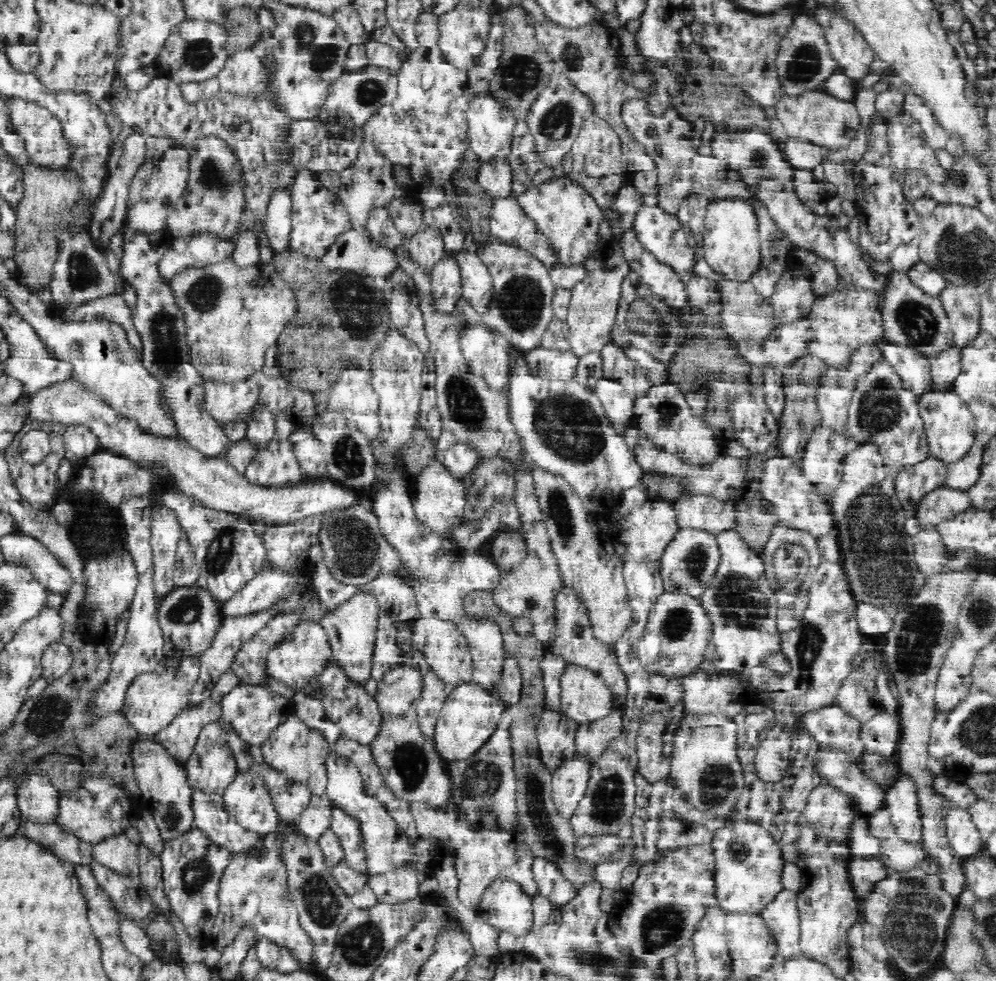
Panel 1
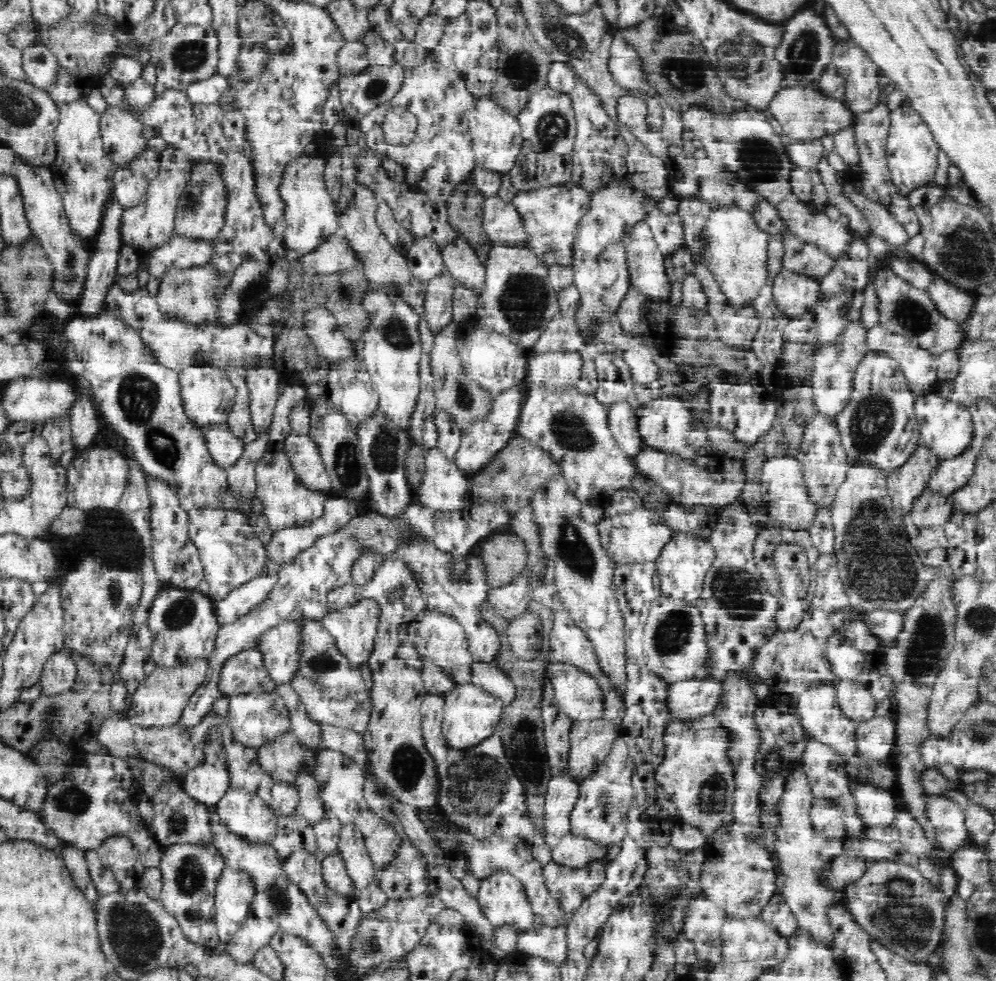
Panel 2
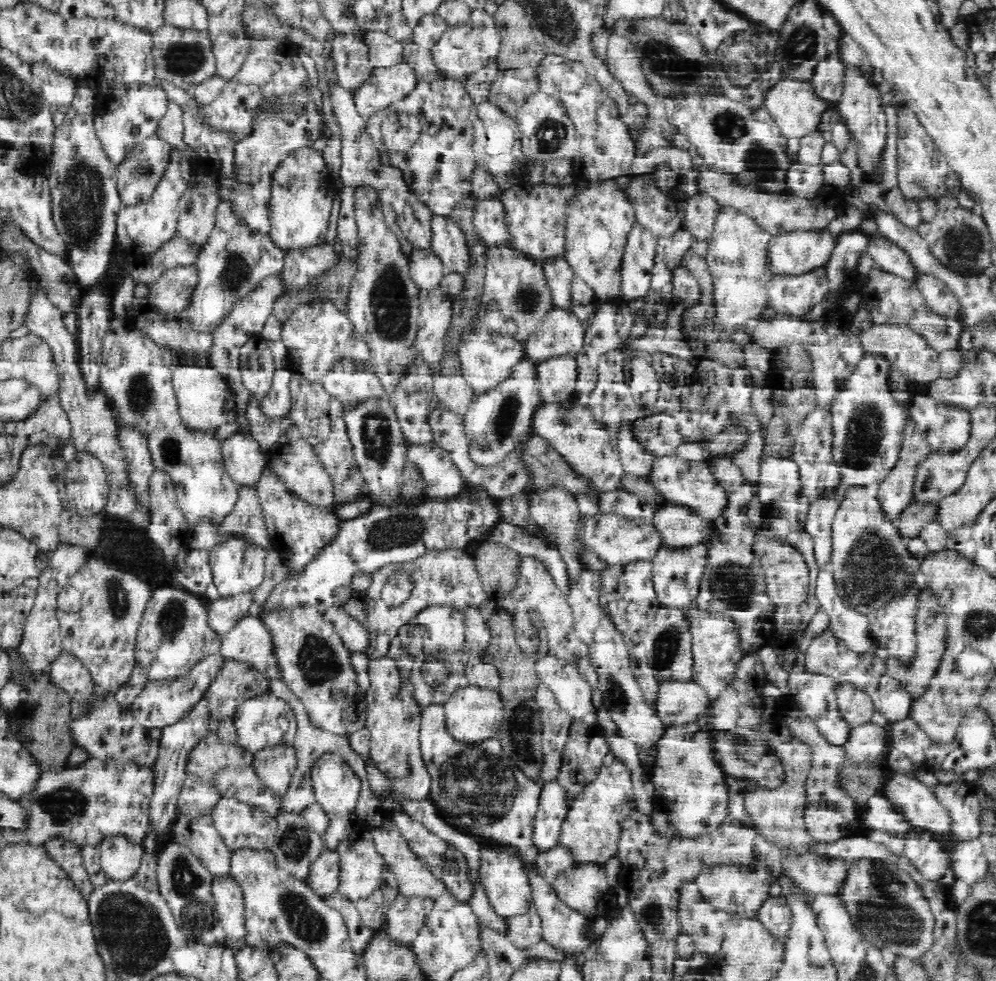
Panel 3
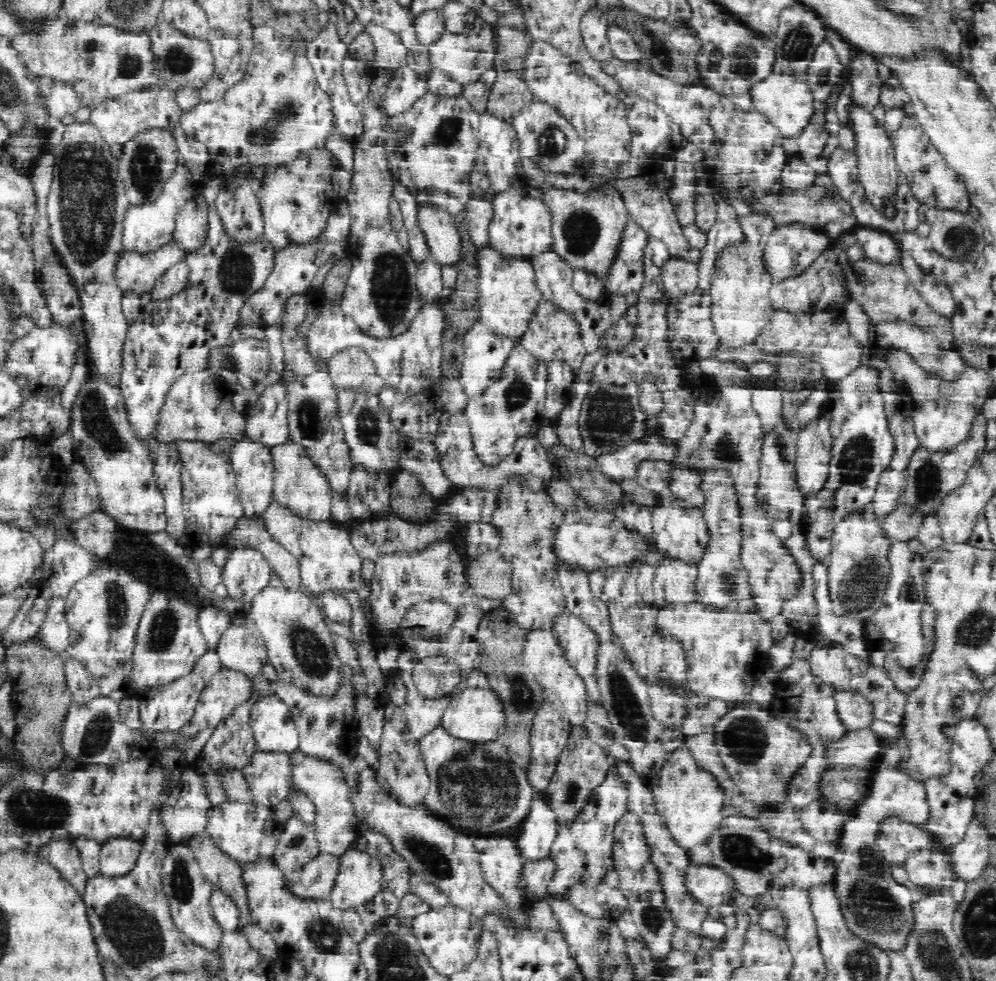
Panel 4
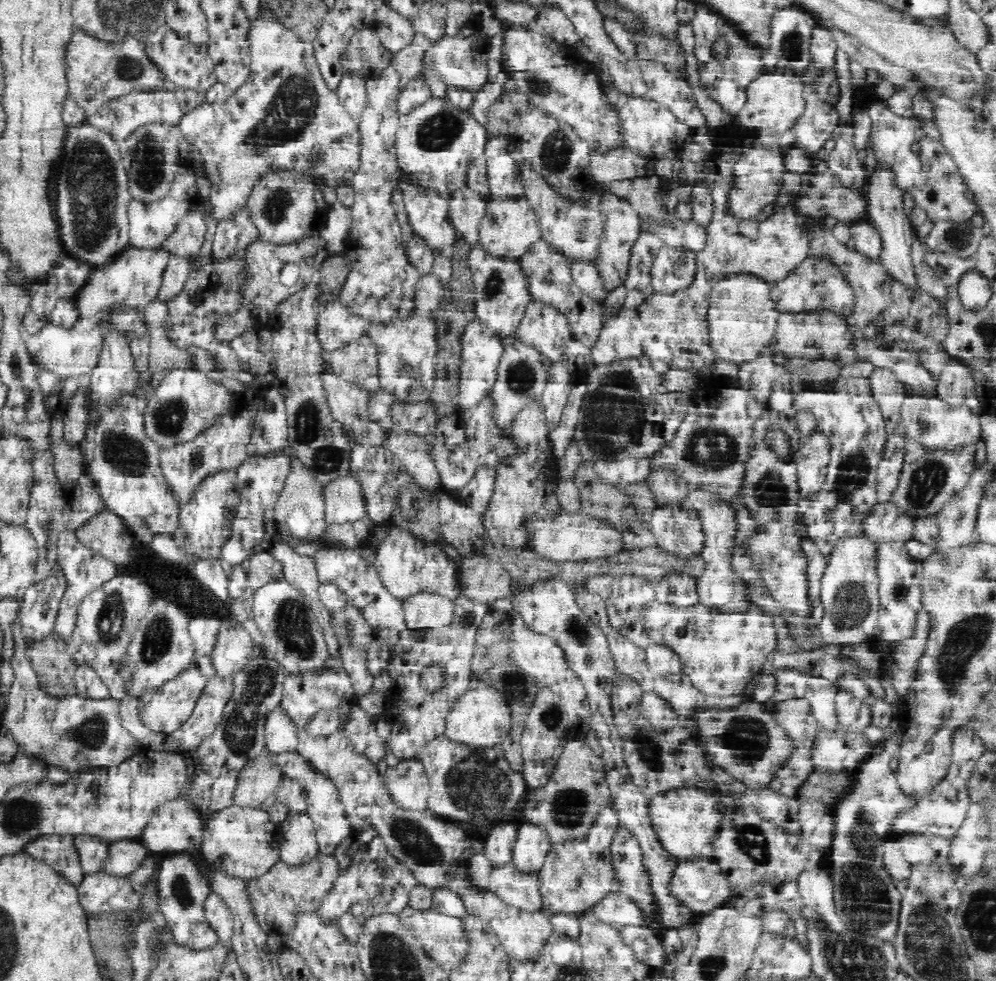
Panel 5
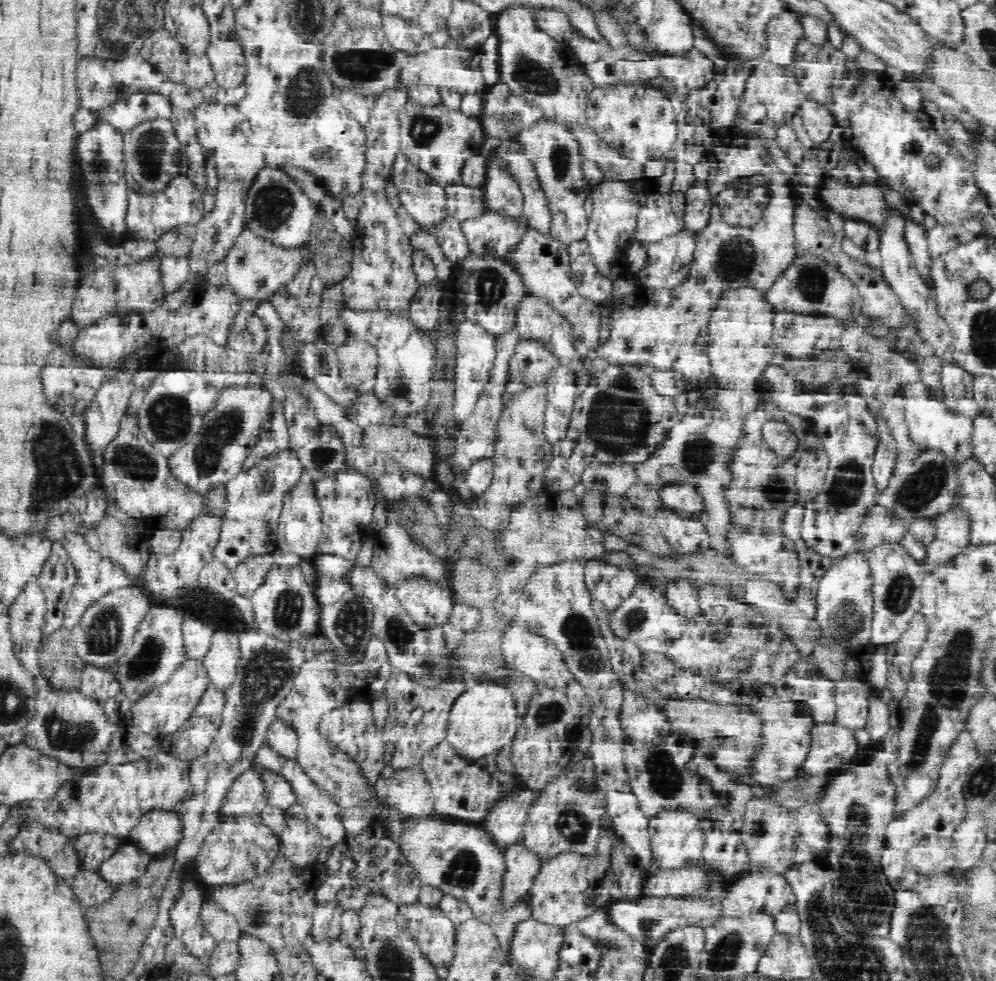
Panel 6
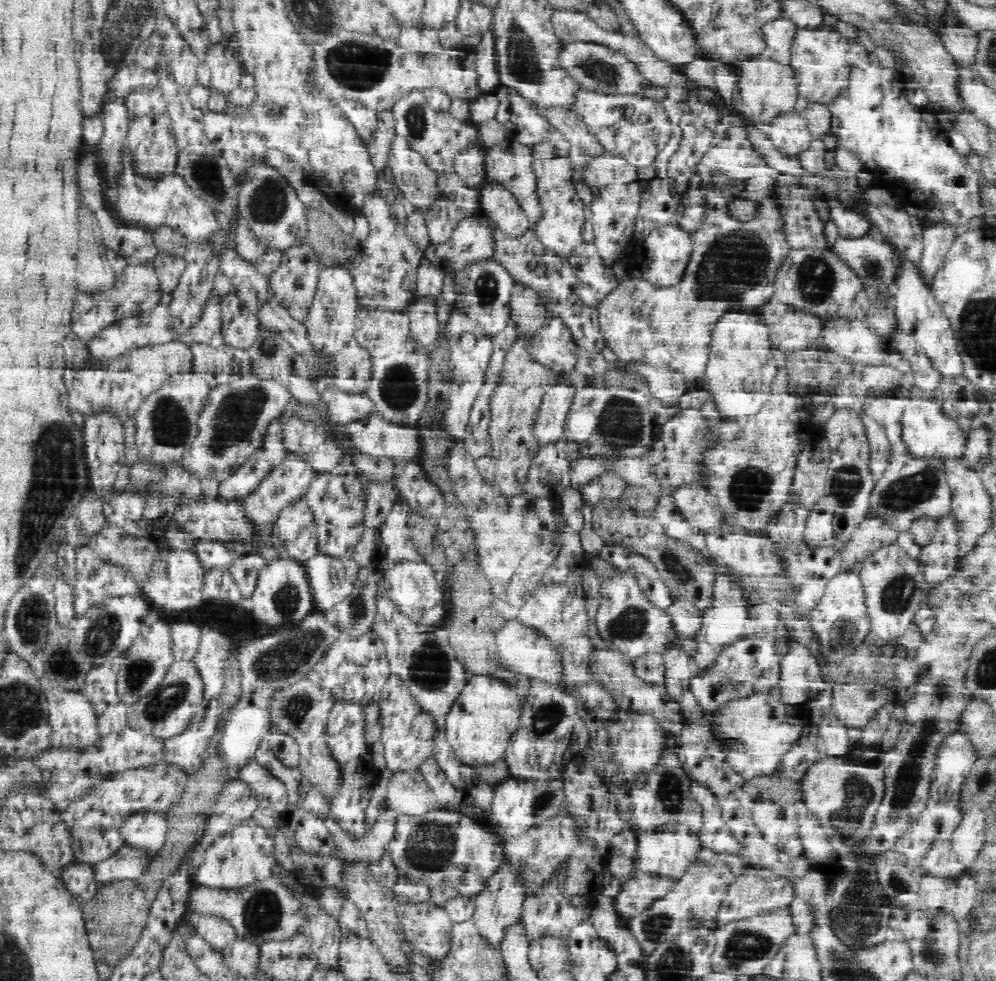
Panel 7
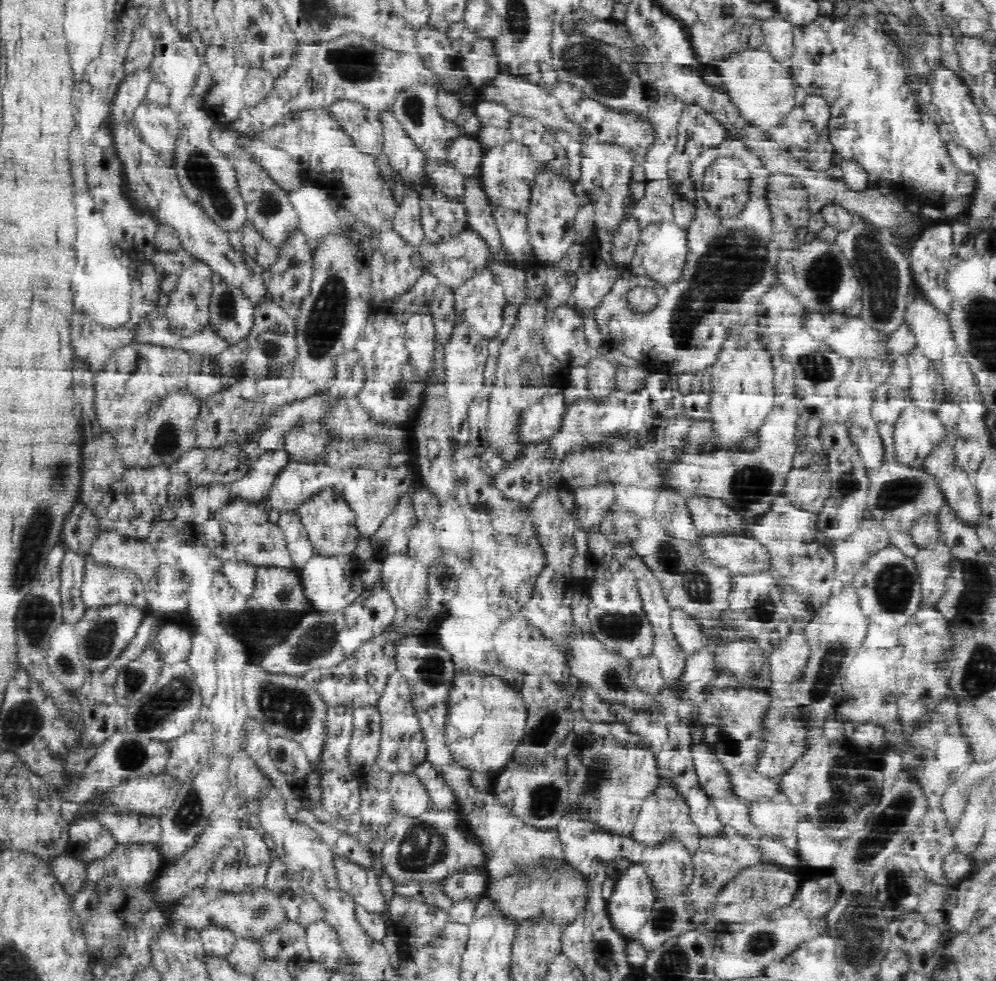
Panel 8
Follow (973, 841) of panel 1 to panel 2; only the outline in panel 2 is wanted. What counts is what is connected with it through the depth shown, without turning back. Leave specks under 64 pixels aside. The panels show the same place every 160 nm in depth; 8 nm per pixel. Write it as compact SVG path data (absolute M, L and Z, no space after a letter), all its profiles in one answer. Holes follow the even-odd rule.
M928 791L923 792L922 798L927 822L934 829L935 840L944 850L952 852L971 843L963 825L965 817L958 803L942 794Z

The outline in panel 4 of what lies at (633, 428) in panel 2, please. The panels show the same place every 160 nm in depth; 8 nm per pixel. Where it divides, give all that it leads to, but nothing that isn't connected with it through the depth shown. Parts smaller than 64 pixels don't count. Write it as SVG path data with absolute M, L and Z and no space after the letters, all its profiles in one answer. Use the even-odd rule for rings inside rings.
M644 460L638 468L636 482L650 492L656 492L662 501L671 500L672 465L668 461Z

